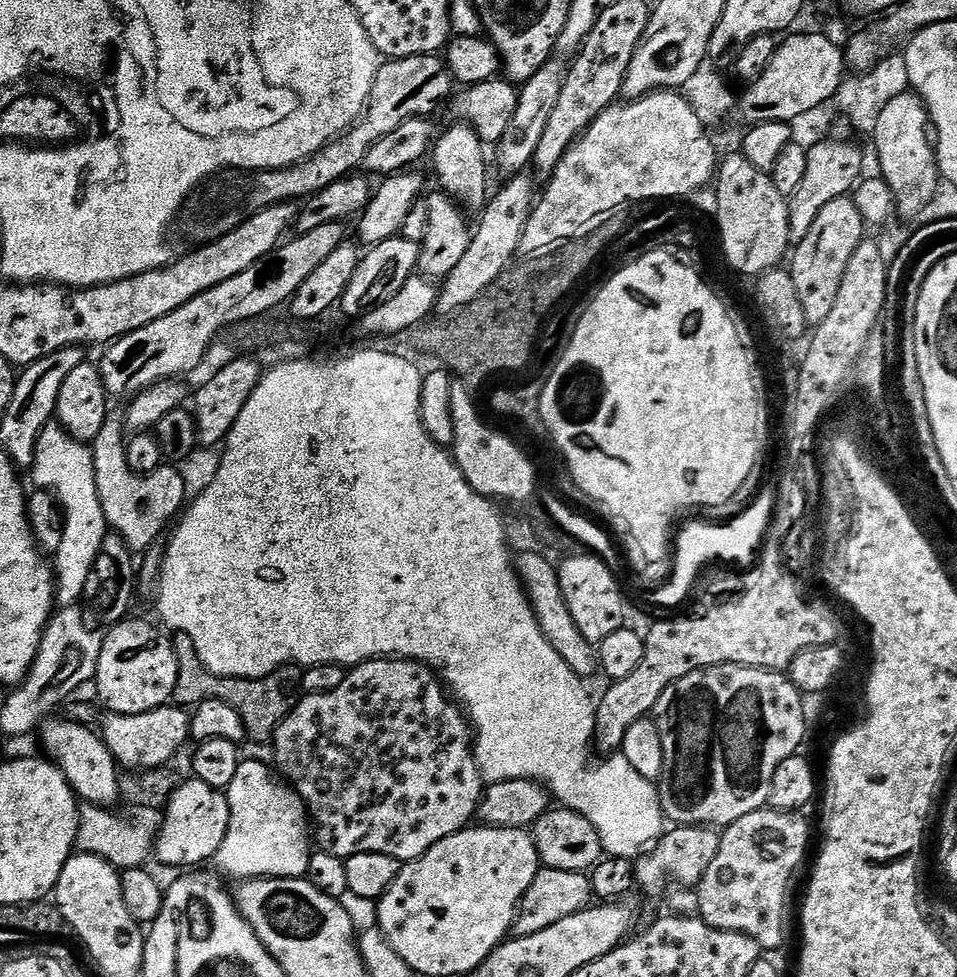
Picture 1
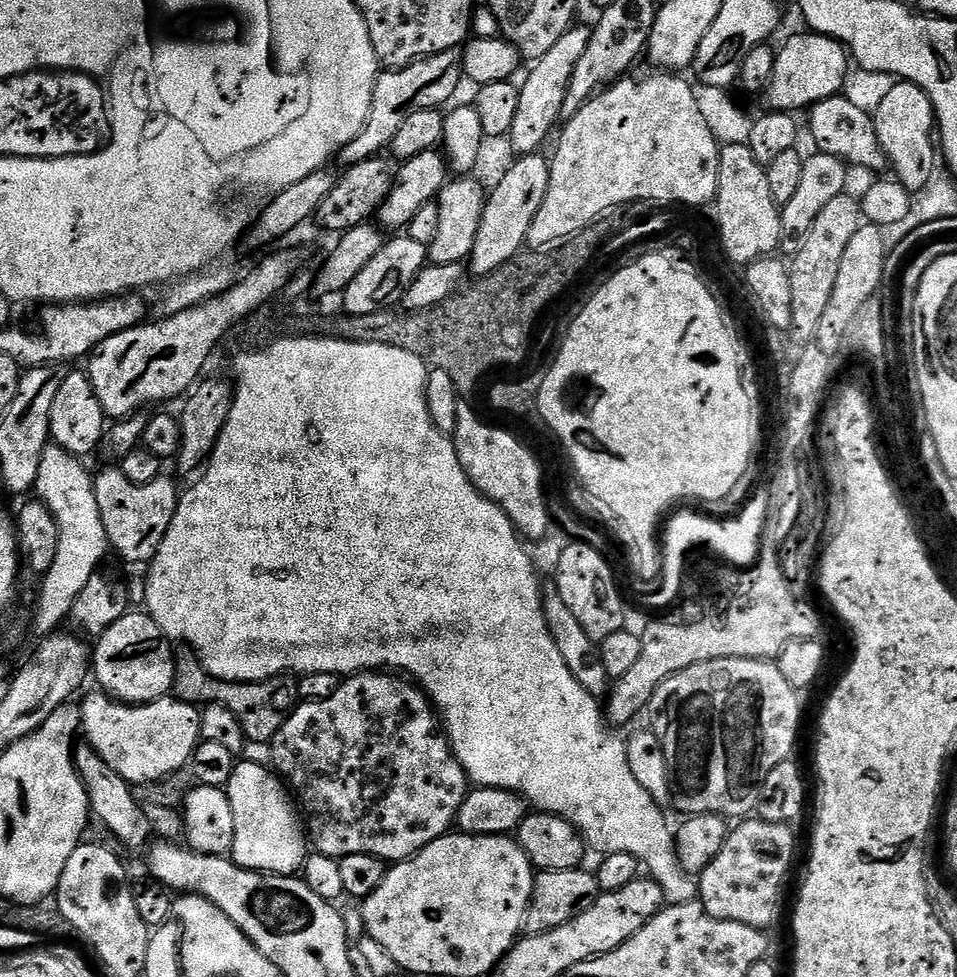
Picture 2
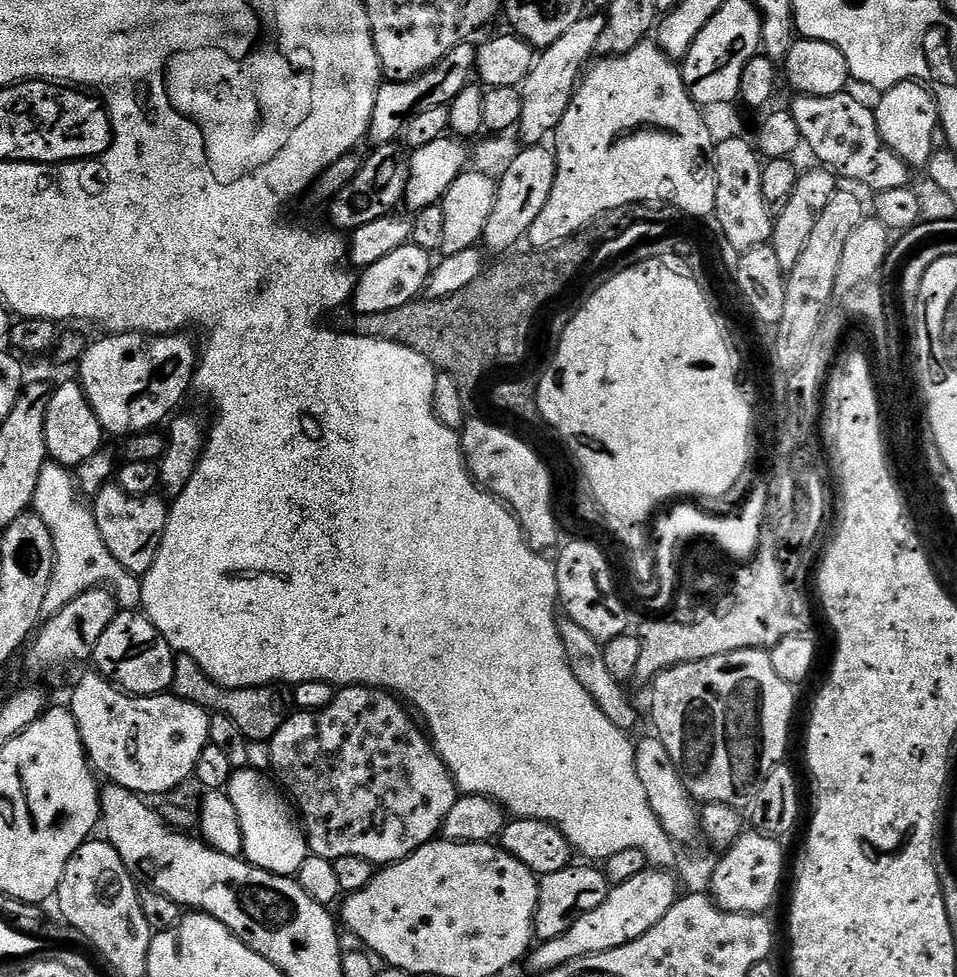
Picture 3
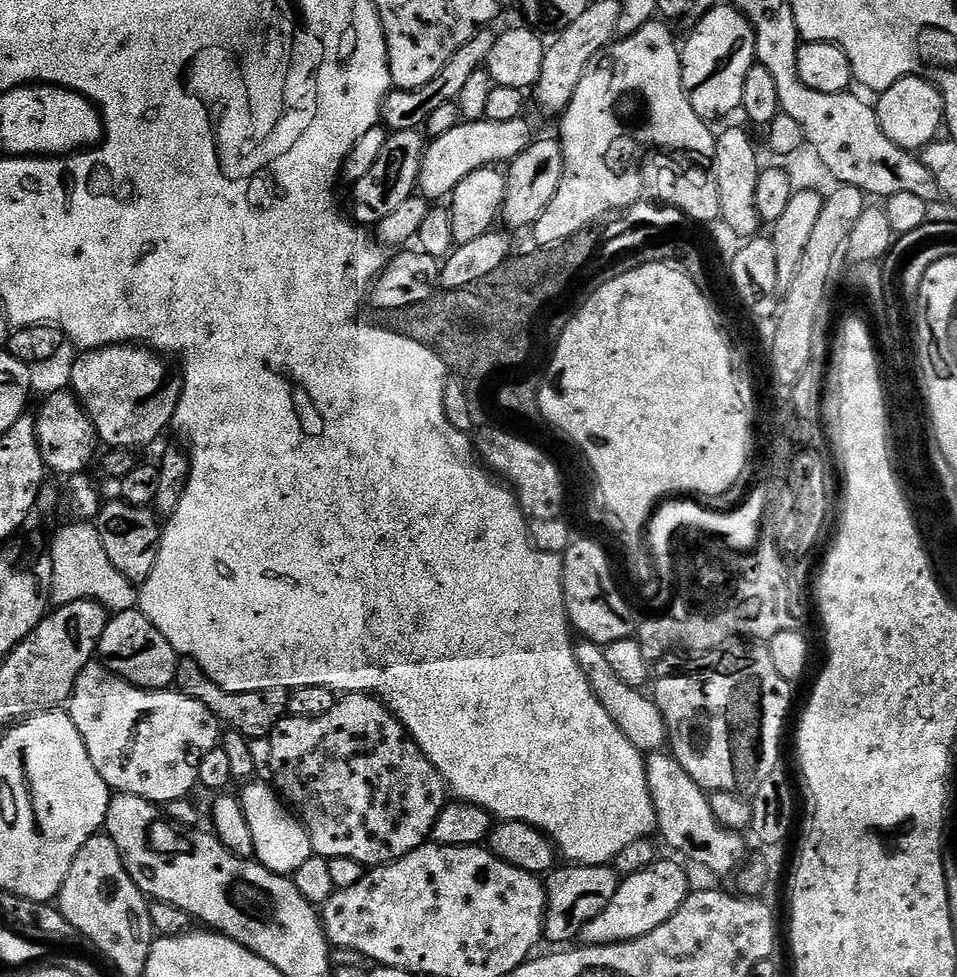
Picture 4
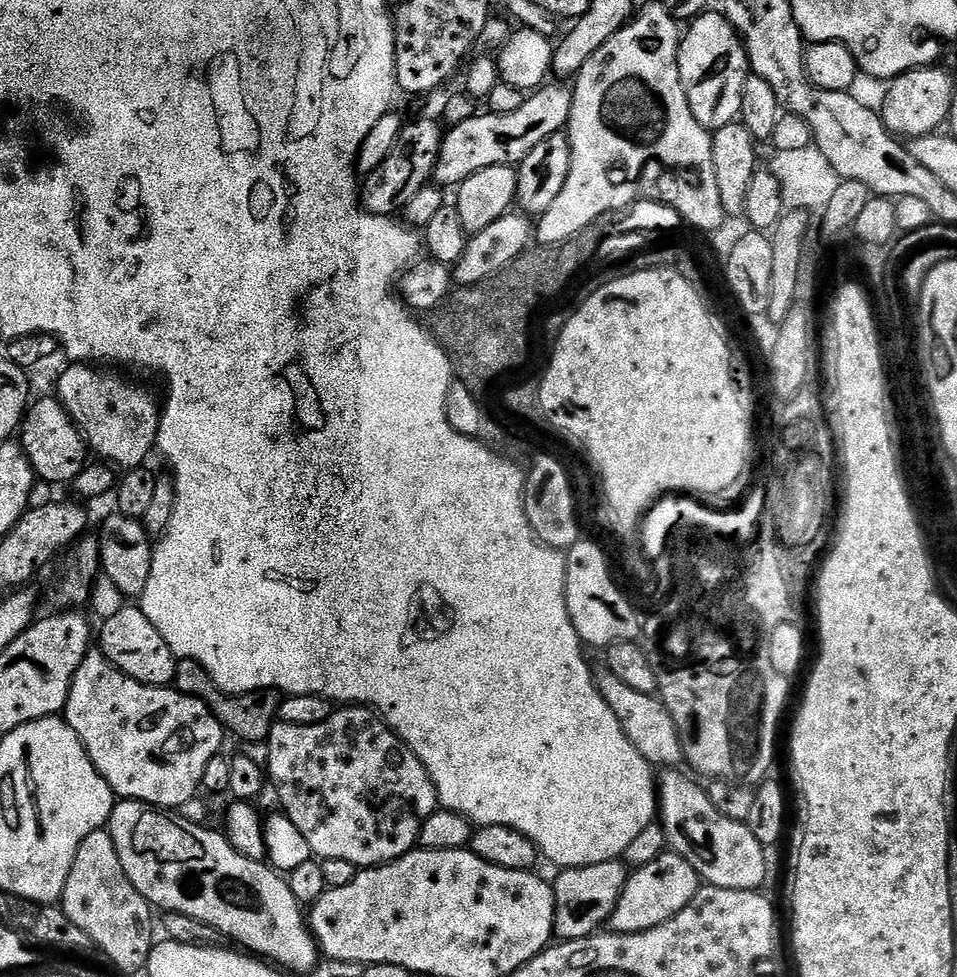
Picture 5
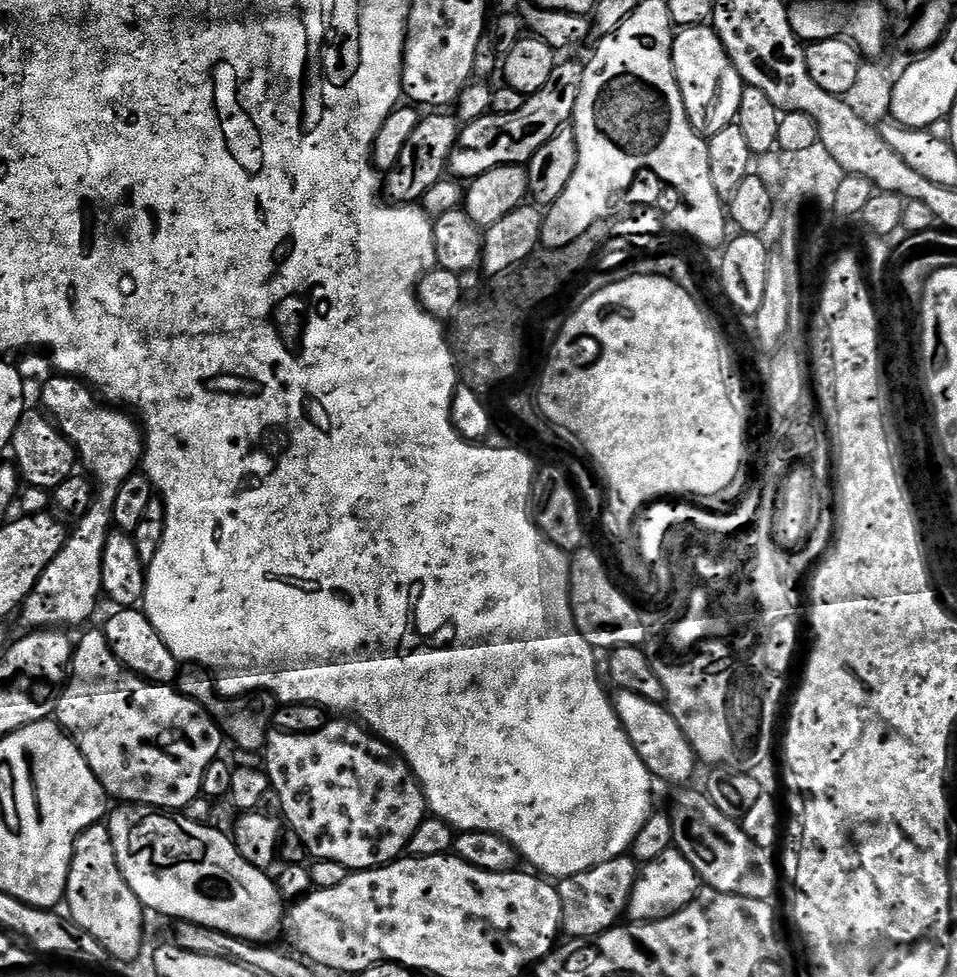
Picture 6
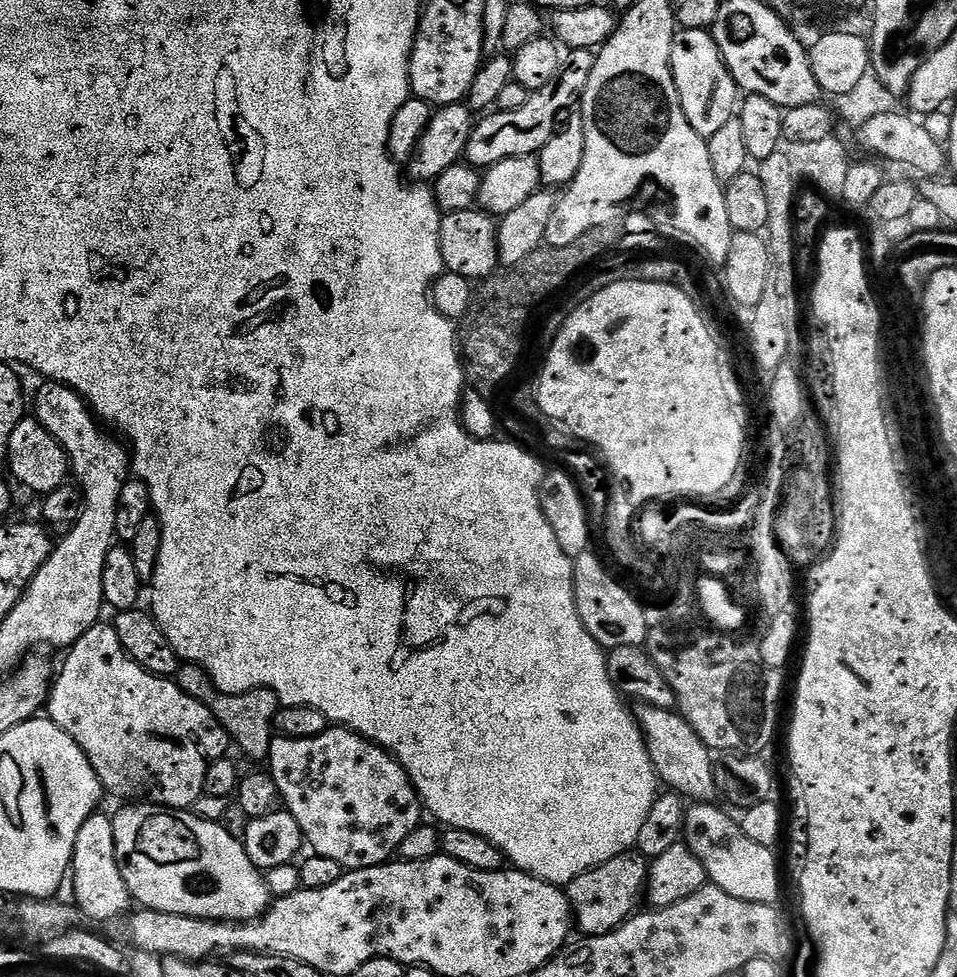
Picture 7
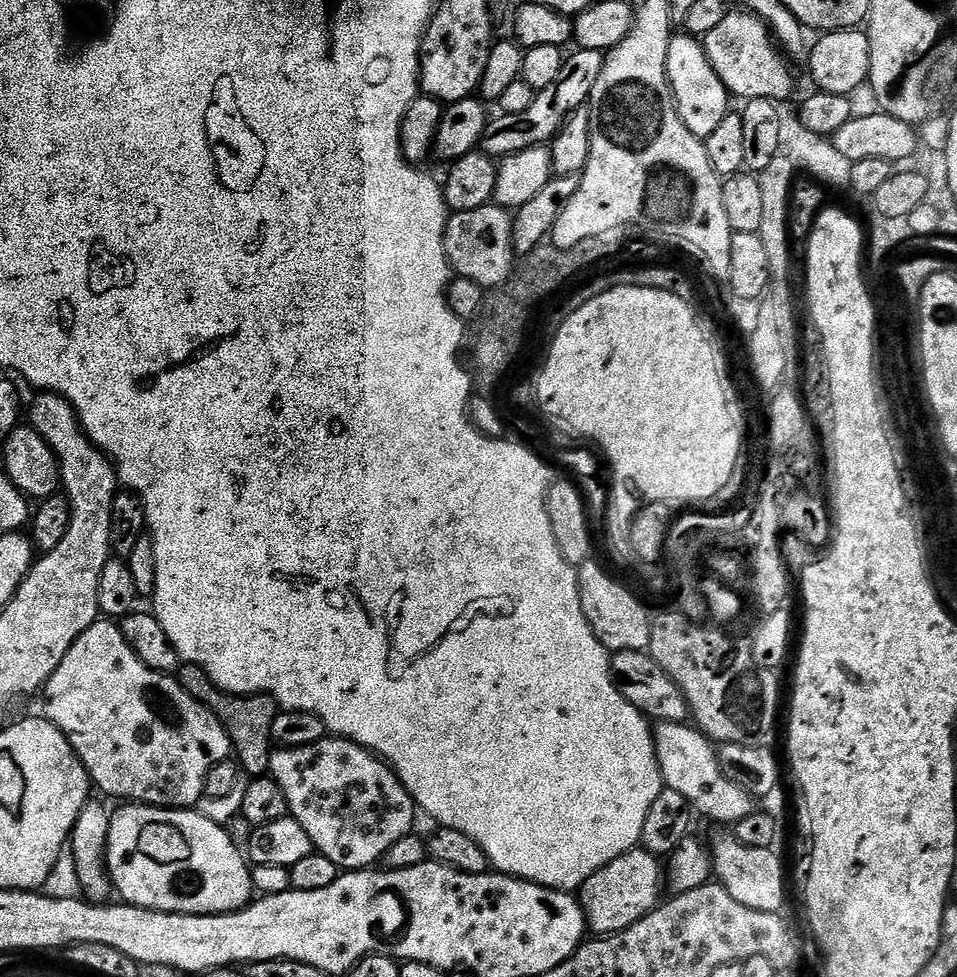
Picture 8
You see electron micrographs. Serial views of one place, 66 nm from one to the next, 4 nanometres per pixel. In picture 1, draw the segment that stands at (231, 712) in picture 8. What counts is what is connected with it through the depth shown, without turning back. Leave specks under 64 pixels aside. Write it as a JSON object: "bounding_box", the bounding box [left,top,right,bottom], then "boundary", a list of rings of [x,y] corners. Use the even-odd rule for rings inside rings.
{"bounding_box":[171,633,304,744],"boundary":[[[175,633],[171,637],[172,645],[178,658],[178,682],[174,682],[174,694],[171,703],[185,710],[191,710],[197,704],[207,700],[221,700],[238,710],[242,722],[246,726],[246,737],[249,741],[257,740],[264,744],[273,739],[278,726],[296,708],[297,702],[304,692],[304,668],[294,664],[284,664],[268,676],[257,680],[243,680],[233,676],[219,676],[204,665],[202,658],[194,650],[194,642],[190,642],[190,634]]]}

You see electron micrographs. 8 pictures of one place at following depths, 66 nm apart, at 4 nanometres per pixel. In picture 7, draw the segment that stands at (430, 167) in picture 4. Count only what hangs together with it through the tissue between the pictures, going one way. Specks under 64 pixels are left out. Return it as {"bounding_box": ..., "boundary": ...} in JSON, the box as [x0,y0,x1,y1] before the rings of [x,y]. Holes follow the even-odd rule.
{"bounding_box":[466,48,596,170],"boundary":[[[574,48],[565,51],[559,76],[554,82],[542,86],[542,90],[531,93],[526,106],[521,106],[519,110],[513,112],[493,111],[481,119],[485,119],[481,124],[479,121],[473,127],[466,153],[467,163],[473,168],[487,170],[506,158],[536,156],[556,132],[561,117],[573,106],[579,105],[580,97],[586,90],[586,82],[590,82],[590,70],[595,61],[596,58],[591,48],[586,50]]]}

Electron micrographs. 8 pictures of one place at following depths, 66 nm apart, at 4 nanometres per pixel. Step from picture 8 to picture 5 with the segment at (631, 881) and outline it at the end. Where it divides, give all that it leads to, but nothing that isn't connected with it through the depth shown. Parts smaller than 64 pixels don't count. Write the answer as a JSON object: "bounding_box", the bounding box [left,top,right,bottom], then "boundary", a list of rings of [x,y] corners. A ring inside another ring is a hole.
{"bounding_box":[551,860,630,942],"boundary":[[[611,860],[585,868],[565,868],[555,874],[556,880],[551,881],[554,894],[554,936],[557,941],[563,942],[597,935],[611,921],[612,911],[618,906],[618,898],[622,898],[622,890],[630,872],[620,860]]]}

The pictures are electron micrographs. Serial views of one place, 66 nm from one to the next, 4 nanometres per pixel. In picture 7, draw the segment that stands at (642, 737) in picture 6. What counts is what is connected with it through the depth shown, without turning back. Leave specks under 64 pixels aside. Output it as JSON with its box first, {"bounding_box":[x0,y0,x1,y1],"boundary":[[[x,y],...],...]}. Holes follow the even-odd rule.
{"bounding_box":[634,704,717,802],"boundary":[[[649,704],[637,707],[634,715],[644,734],[644,744],[650,754],[659,783],[692,802],[712,802],[717,799],[713,753],[698,738],[698,734],[685,722],[679,711],[671,708],[655,708]]]}

